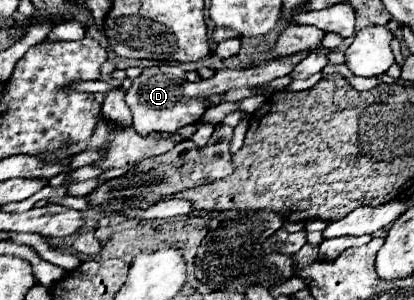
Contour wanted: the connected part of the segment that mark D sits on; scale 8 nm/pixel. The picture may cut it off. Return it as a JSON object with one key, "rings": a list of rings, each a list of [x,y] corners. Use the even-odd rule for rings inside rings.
{"rings":[[[299,52],[287,58],[271,60],[271,62],[261,62],[259,66],[251,66],[245,70],[219,70],[215,72],[213,78],[201,80],[197,84],[191,84],[185,80],[185,72],[177,64],[161,64],[153,68],[145,68],[139,78],[133,80],[133,86],[127,90],[125,100],[127,106],[133,112],[133,128],[137,130],[139,136],[149,136],[151,132],[175,132],[181,126],[195,124],[203,116],[203,100],[215,92],[227,92],[231,88],[241,88],[241,86],[261,86],[265,82],[271,82],[279,76],[285,76],[293,72],[293,68],[309,54]]]}

